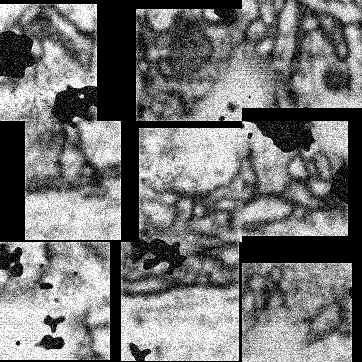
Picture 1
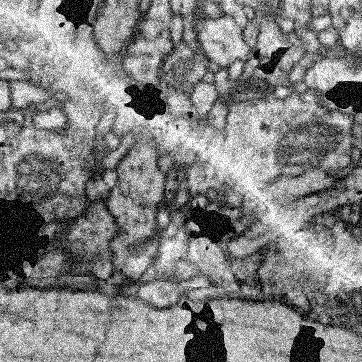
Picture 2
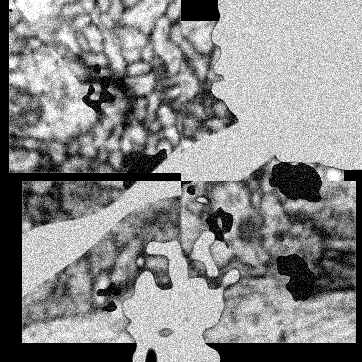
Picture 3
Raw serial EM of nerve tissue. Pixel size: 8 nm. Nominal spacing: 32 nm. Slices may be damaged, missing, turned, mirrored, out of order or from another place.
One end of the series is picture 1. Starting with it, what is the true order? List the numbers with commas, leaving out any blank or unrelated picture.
1, 3, 2

